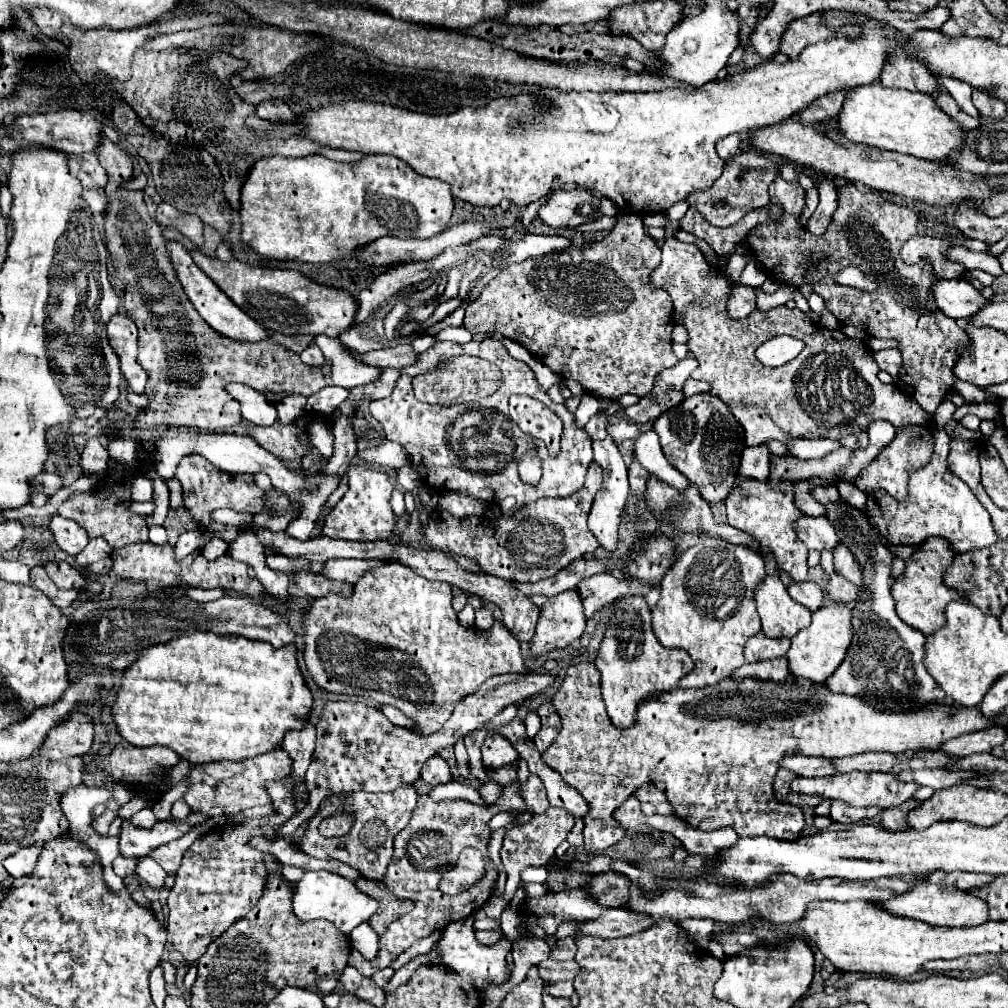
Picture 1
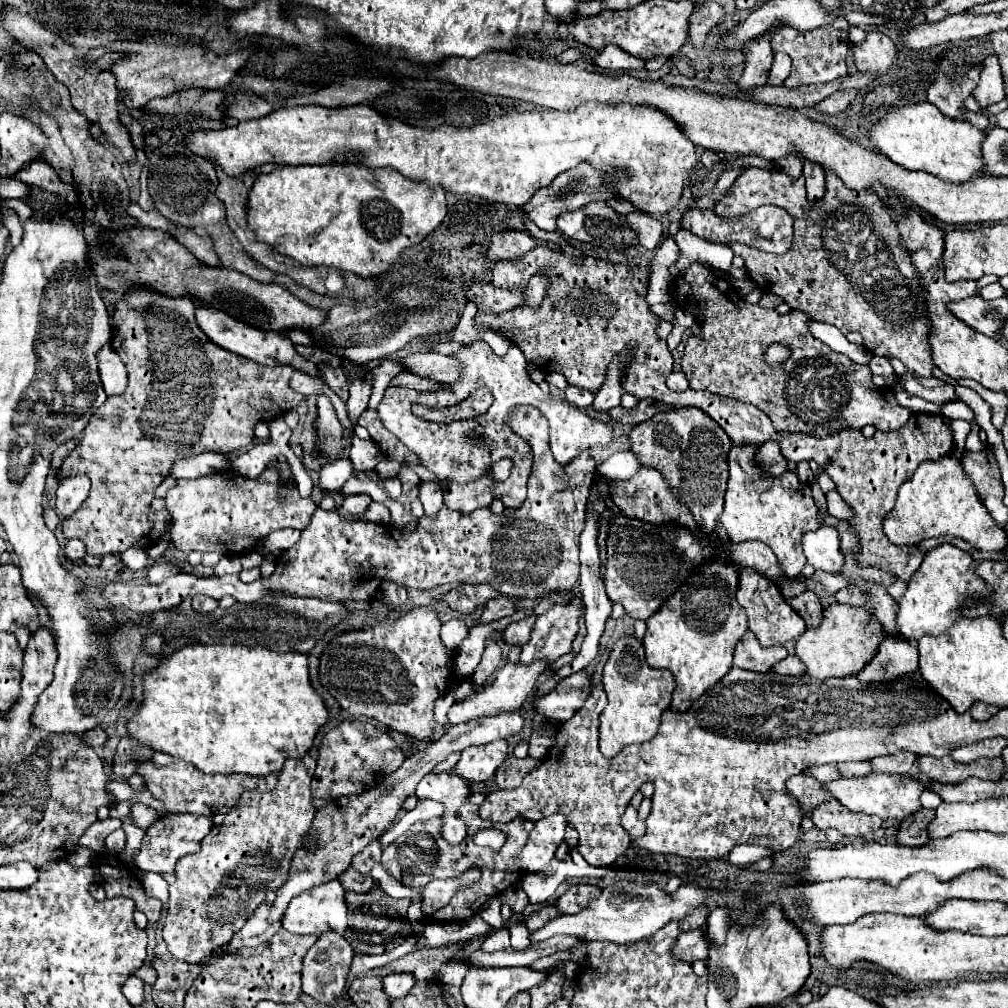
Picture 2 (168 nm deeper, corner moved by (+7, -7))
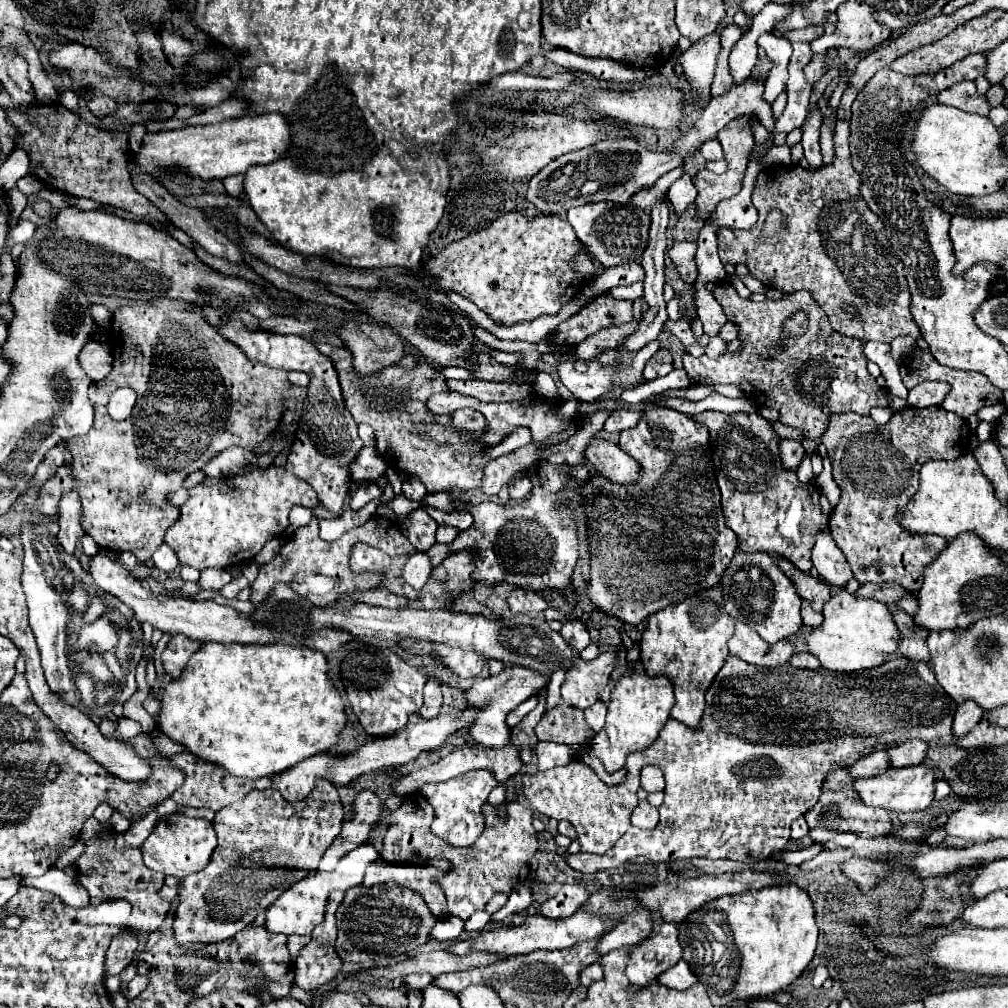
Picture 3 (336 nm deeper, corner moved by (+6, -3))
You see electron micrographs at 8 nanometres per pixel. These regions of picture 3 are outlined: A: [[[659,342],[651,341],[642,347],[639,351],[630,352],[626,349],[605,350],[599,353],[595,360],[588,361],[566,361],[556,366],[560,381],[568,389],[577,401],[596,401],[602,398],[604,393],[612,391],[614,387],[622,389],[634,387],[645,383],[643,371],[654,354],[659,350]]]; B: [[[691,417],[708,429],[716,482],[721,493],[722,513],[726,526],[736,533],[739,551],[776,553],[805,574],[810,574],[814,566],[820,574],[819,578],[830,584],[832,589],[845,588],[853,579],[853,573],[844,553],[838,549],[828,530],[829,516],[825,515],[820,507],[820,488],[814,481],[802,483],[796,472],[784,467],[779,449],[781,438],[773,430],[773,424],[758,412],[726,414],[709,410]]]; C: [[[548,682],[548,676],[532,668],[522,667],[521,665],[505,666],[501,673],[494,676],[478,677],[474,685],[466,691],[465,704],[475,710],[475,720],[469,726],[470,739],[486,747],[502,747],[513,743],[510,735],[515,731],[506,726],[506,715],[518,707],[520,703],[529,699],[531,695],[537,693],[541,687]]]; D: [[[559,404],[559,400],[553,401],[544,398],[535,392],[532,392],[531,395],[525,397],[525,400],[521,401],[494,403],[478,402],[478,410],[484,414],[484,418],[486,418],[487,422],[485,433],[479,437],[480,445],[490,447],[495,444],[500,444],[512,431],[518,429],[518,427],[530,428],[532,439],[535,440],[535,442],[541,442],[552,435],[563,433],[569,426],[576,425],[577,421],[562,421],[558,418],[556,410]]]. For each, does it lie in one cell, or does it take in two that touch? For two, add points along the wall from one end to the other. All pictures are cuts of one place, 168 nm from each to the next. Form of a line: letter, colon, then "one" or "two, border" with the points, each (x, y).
A: one
B: two, border (827, 529), (816, 537), (811, 548), (810, 560), (813, 565)
C: one
D: one

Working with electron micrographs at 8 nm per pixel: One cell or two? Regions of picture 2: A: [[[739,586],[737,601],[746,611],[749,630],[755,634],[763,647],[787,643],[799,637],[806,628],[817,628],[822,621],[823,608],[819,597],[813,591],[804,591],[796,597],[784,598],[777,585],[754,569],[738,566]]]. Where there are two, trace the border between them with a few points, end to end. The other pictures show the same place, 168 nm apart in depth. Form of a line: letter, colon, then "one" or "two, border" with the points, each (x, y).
A: two, border (786, 598), (786, 602), (804, 620), (806, 627)

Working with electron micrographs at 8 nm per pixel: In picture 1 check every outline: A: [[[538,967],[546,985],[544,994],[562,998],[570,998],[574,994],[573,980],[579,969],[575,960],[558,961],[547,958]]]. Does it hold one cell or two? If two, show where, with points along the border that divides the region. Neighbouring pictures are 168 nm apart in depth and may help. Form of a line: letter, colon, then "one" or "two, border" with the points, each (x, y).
A: two, border (572, 981), (560, 980), (545, 984)

